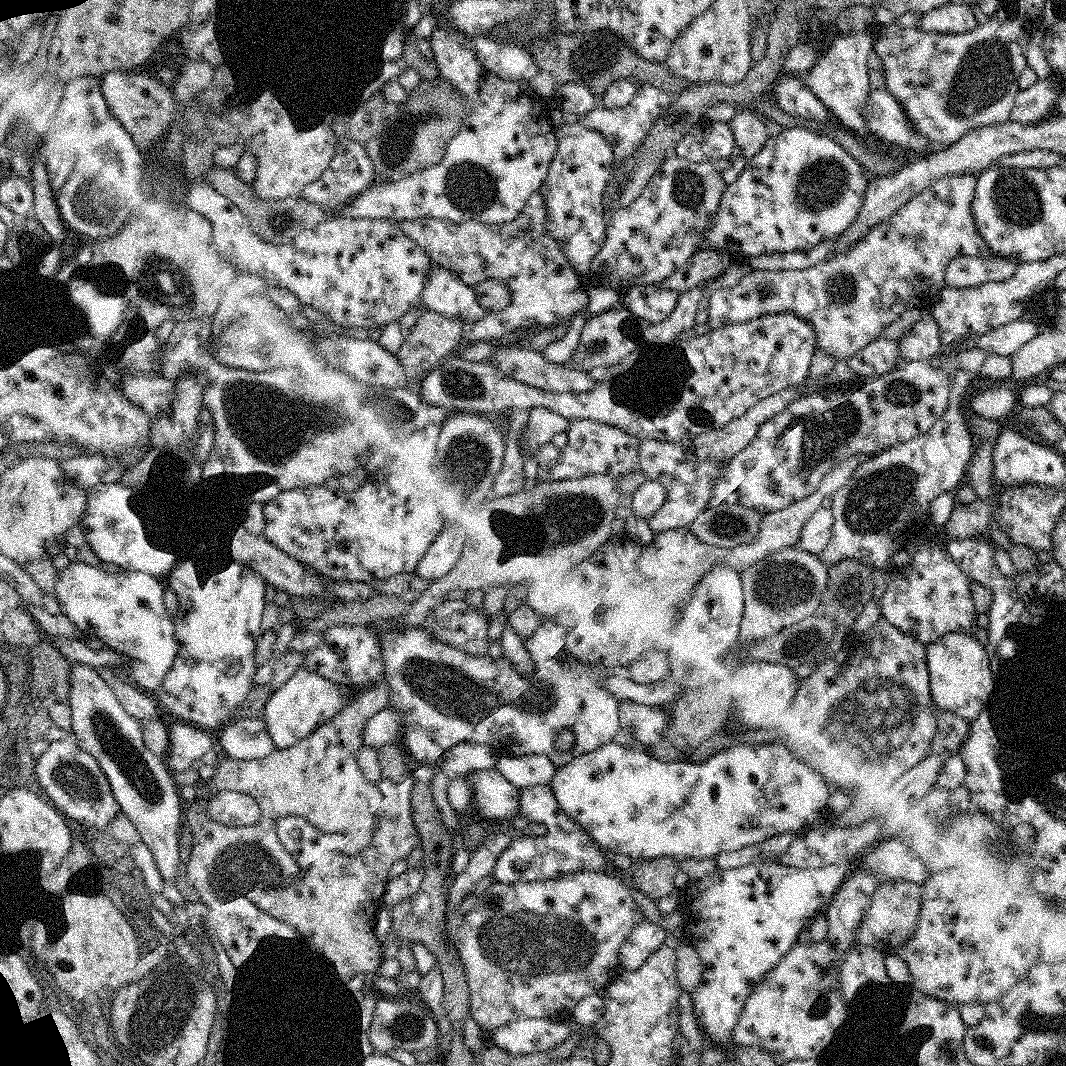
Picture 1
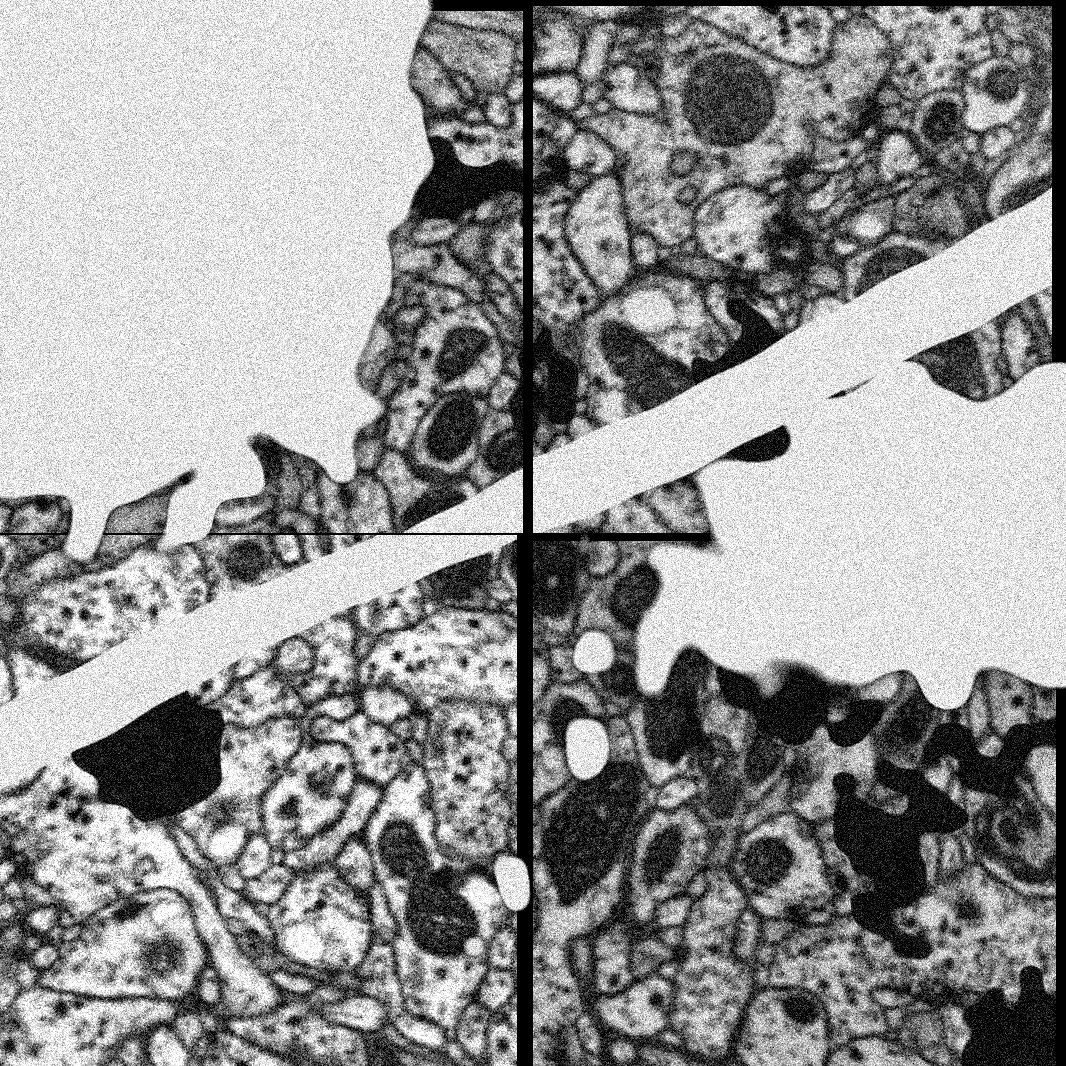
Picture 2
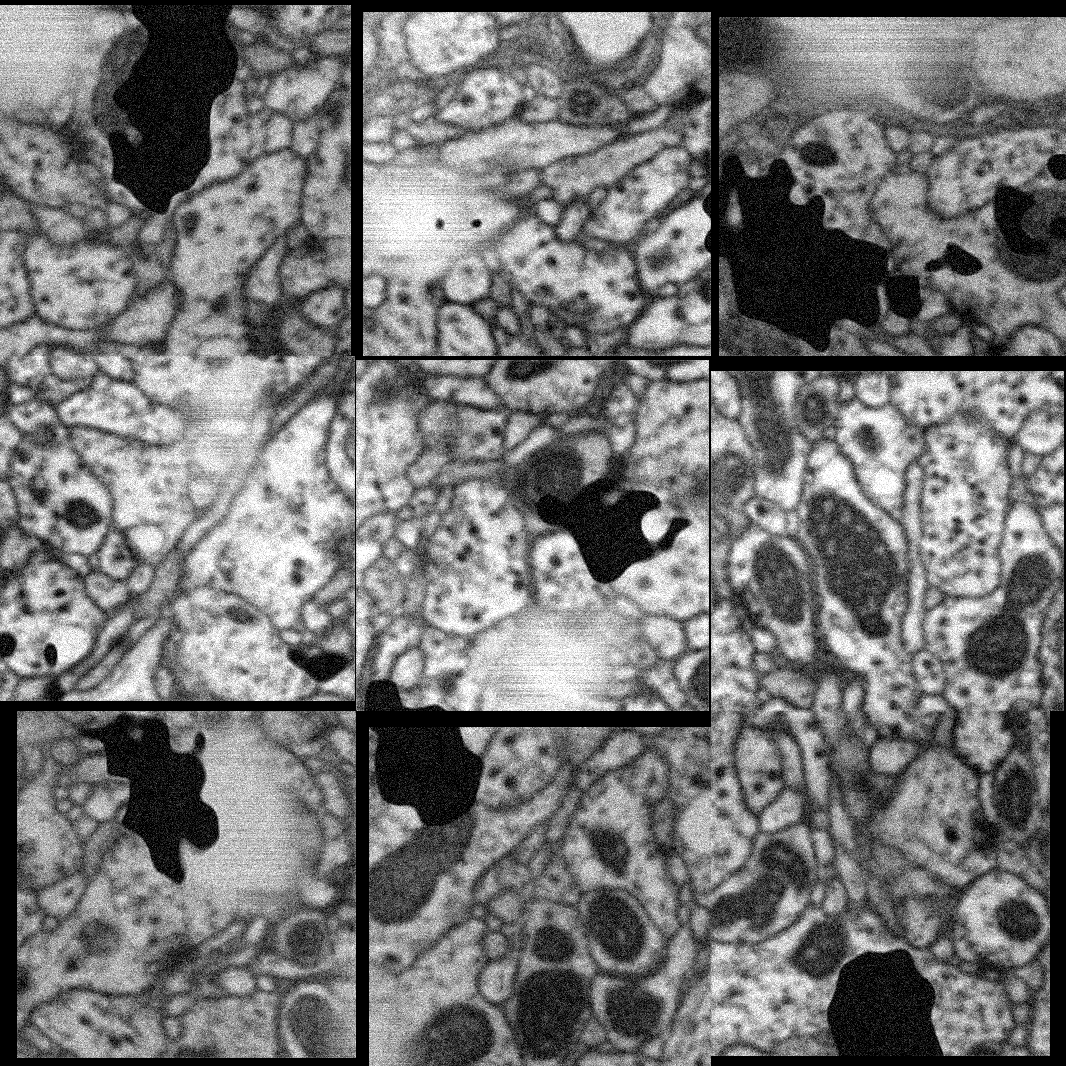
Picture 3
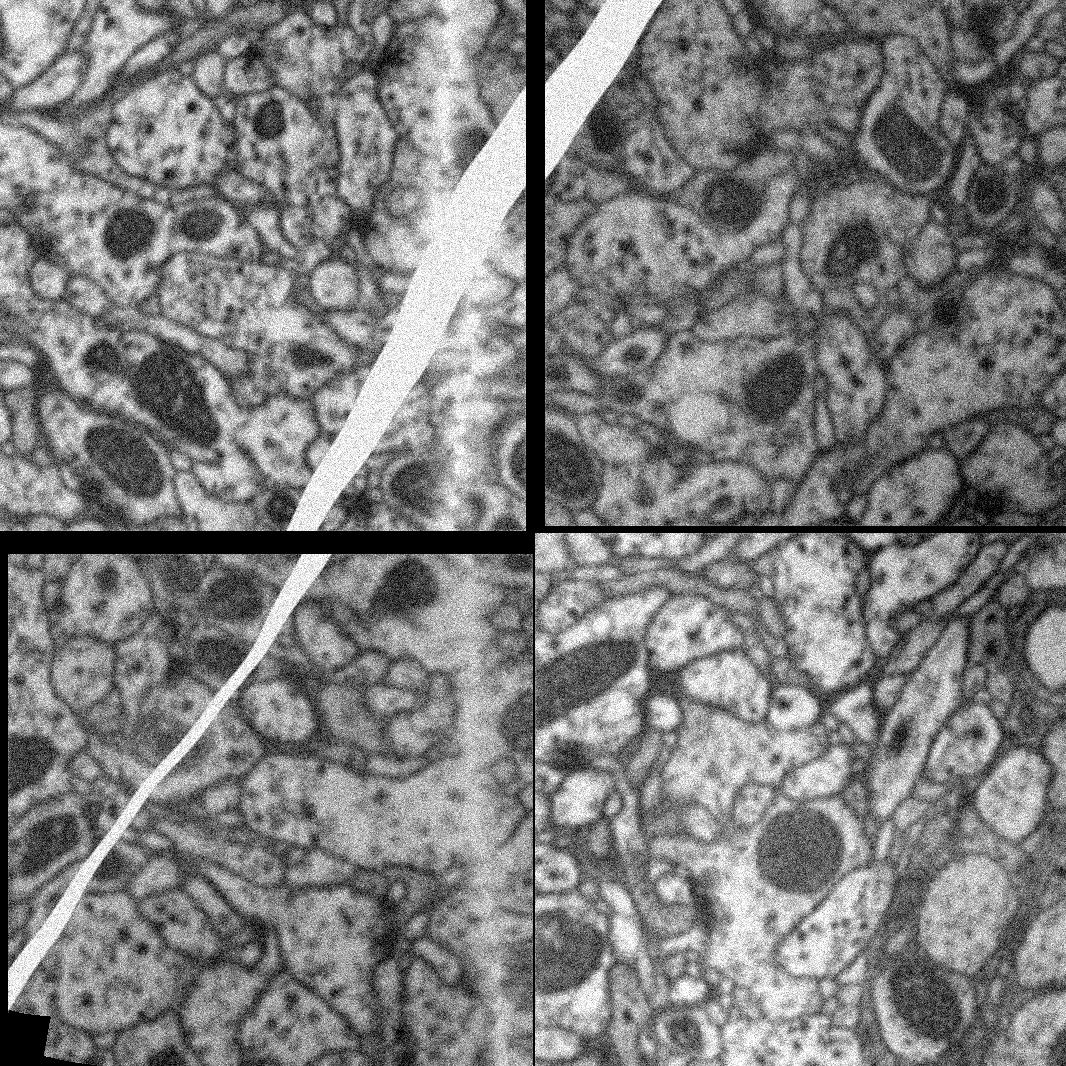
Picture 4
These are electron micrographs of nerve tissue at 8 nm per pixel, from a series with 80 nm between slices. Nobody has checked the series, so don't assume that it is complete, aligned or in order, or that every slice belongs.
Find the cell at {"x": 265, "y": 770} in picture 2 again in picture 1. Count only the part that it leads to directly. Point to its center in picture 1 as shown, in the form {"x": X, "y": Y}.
{"x": 625, "y": 127}

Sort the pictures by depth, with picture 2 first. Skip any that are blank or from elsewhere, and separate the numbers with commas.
2, 3, 4, 1

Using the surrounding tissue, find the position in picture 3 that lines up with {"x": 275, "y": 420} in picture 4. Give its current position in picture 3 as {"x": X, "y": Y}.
{"x": 894, "y": 445}

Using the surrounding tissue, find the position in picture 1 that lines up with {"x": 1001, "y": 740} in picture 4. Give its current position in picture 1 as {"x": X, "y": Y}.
{"x": 37, "y": 780}

